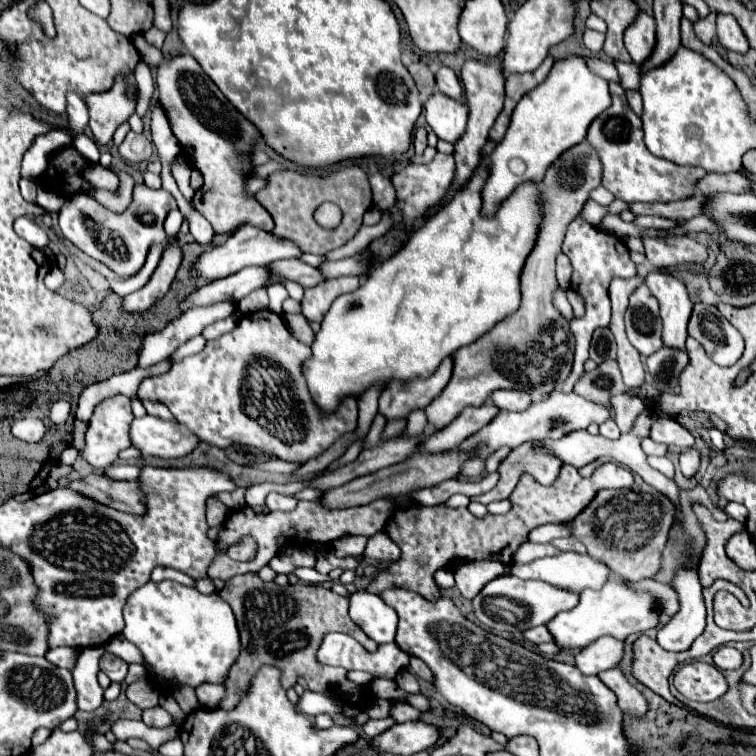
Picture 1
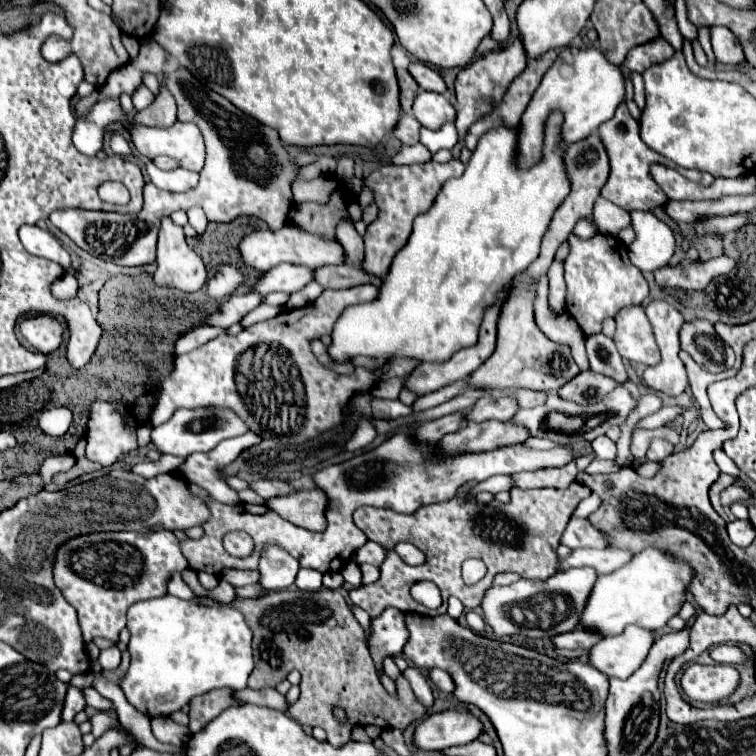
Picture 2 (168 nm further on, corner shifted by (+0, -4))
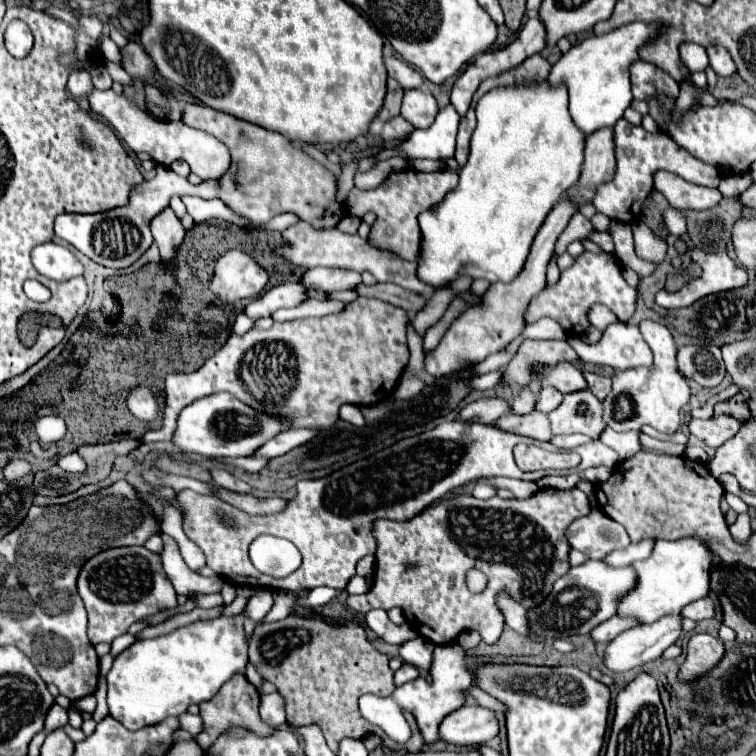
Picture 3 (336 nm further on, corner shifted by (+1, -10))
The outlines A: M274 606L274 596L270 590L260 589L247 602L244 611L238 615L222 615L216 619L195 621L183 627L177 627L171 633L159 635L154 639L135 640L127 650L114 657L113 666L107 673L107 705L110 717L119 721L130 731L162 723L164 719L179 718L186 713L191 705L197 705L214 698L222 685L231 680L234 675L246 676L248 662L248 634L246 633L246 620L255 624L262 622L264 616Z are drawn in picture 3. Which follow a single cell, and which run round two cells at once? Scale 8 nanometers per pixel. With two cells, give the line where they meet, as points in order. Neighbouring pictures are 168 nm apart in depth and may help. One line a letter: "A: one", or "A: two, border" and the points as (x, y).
A: one

